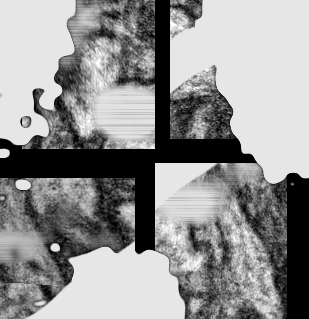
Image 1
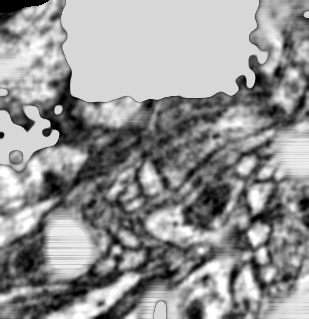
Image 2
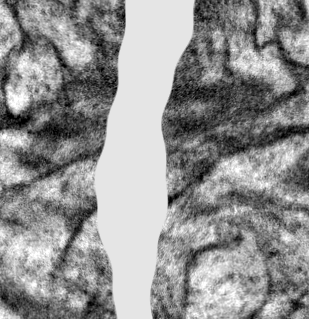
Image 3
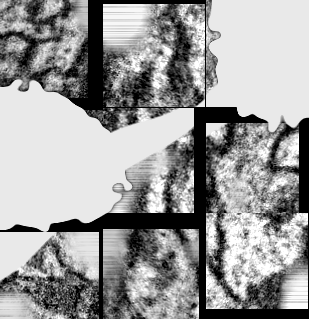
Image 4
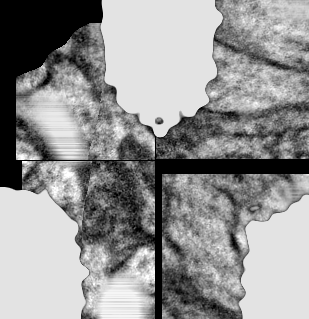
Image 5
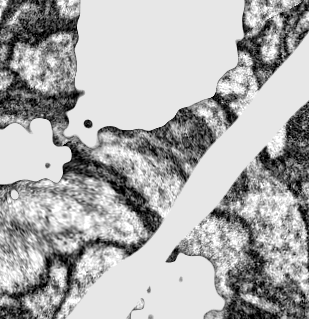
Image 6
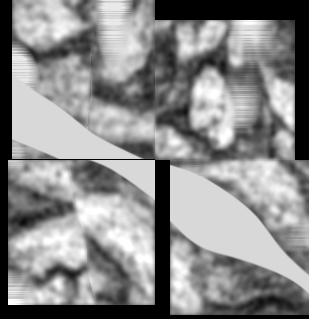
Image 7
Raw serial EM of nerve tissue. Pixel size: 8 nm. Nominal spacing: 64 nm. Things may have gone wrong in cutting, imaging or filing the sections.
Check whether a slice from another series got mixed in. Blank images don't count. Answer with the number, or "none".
2

